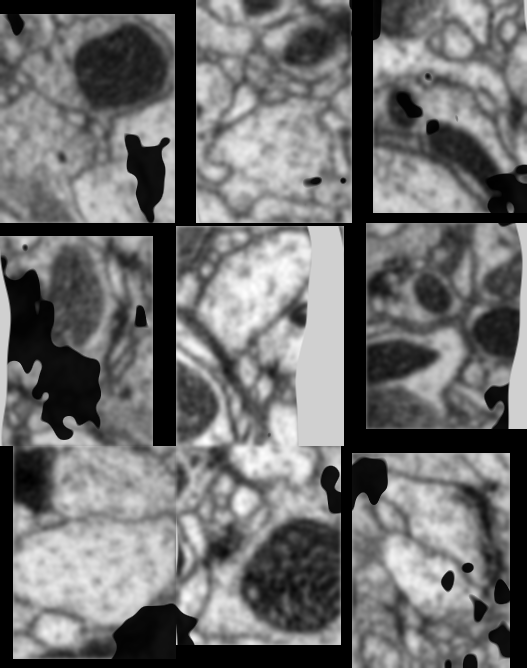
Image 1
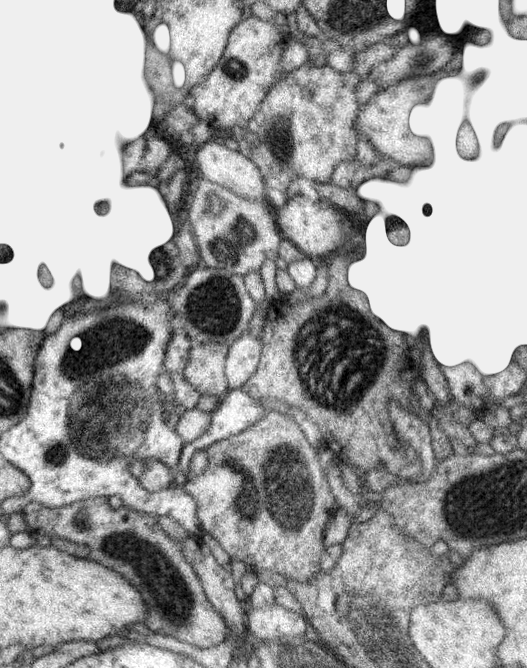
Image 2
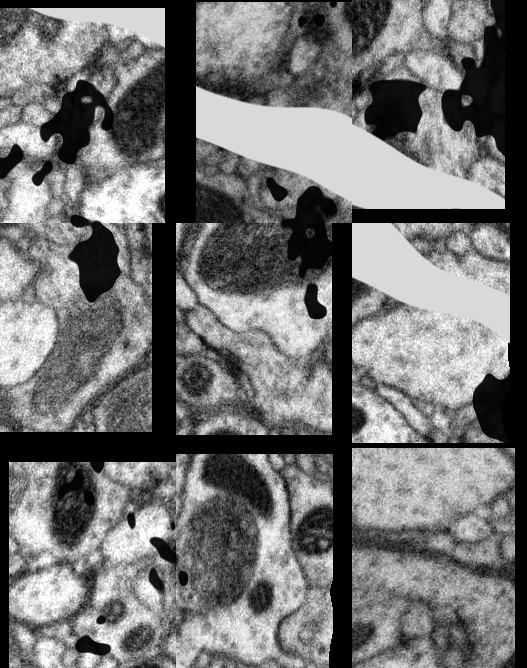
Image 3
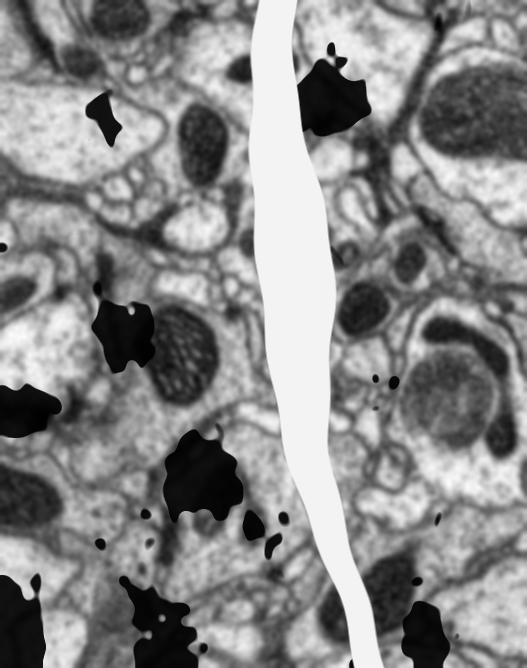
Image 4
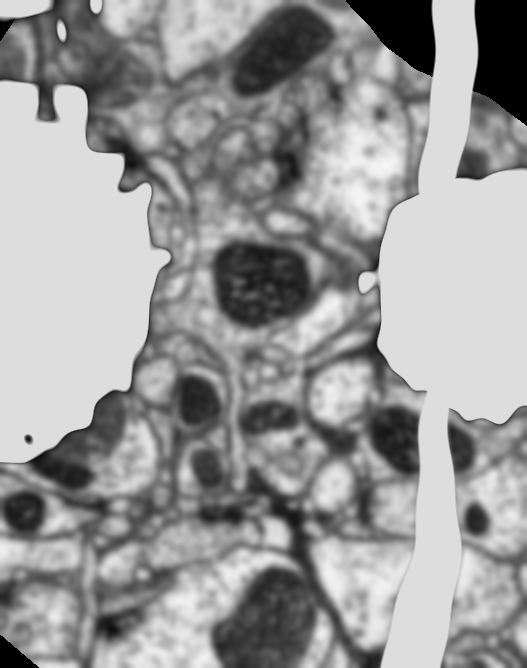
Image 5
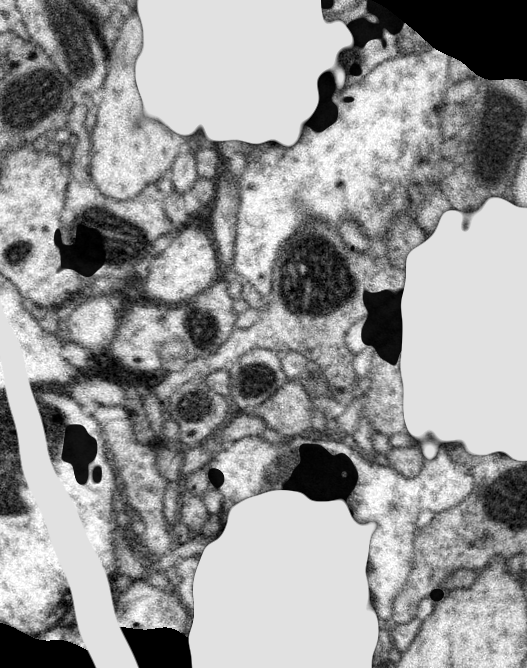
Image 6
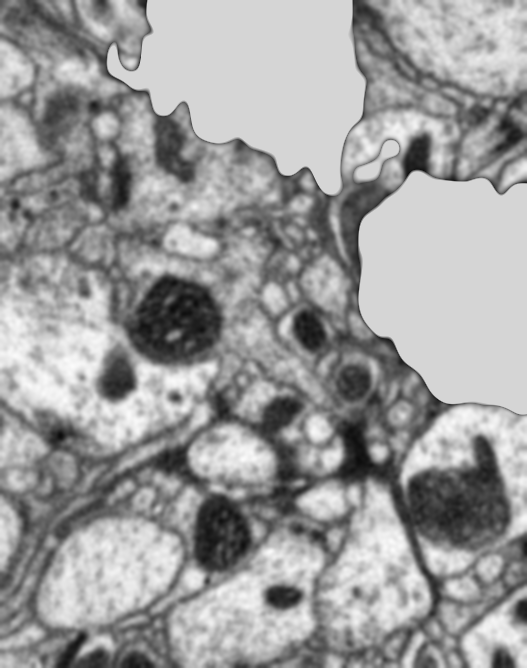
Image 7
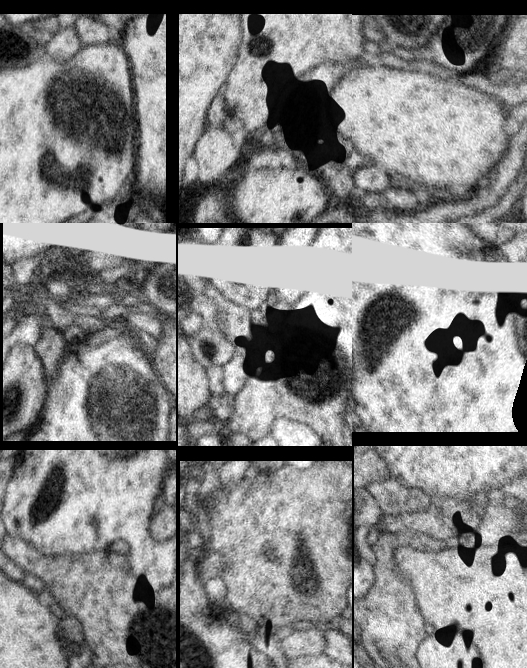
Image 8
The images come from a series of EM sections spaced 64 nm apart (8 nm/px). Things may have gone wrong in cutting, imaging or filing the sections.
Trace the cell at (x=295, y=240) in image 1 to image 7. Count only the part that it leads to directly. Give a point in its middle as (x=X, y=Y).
(x=379, y=583)

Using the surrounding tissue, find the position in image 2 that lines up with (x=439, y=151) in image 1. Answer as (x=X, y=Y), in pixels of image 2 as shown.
(x=111, y=555)

